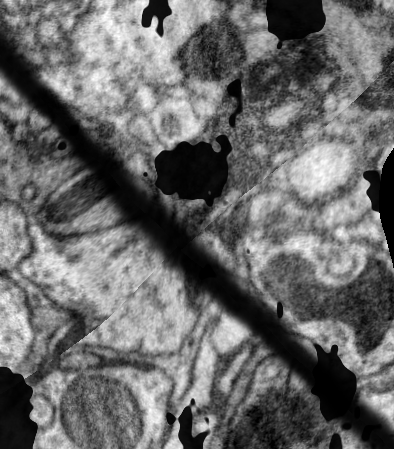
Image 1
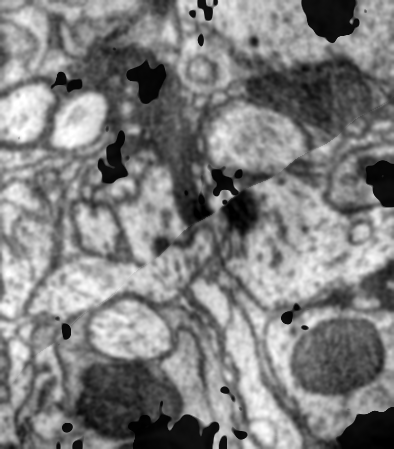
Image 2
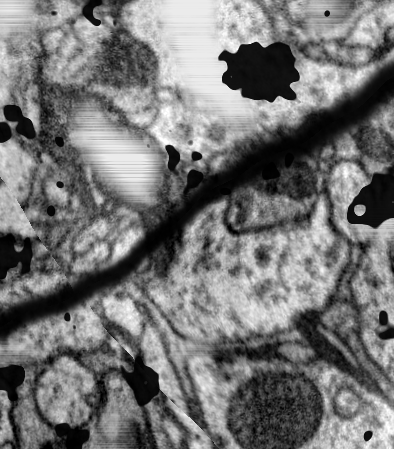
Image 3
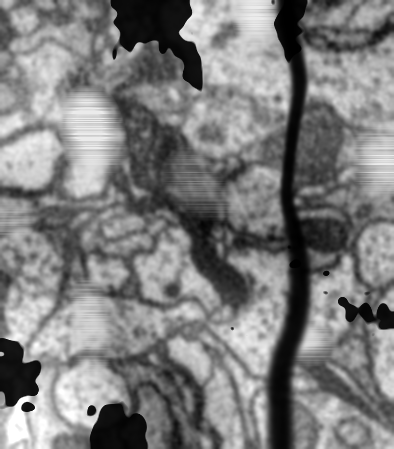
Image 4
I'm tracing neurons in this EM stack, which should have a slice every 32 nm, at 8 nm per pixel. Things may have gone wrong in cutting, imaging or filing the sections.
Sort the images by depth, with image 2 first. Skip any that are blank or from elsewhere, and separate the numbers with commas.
2, 4, 3, 1

